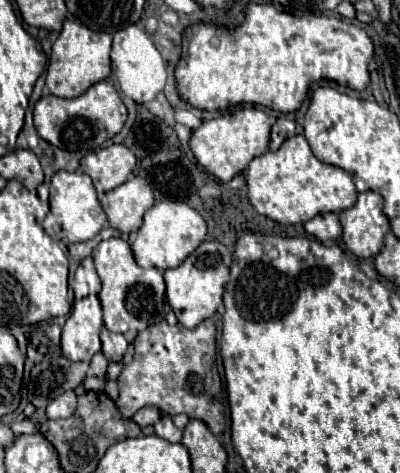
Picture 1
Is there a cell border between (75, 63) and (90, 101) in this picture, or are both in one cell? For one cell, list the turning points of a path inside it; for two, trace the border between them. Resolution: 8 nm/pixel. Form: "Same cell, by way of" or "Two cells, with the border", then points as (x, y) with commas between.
Two cells, with the border (47, 93), (51, 93), (59, 98), (77, 98), (77, 96), (84, 94), (93, 84), (111, 79)

